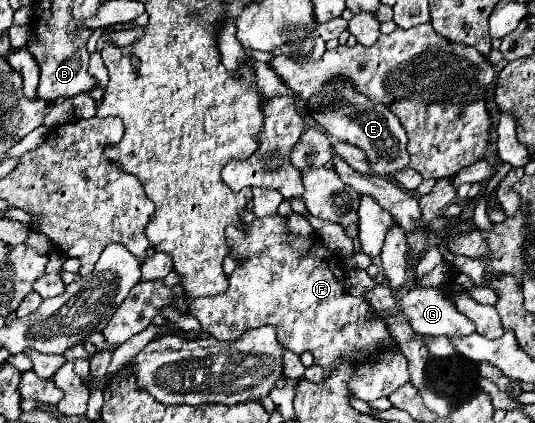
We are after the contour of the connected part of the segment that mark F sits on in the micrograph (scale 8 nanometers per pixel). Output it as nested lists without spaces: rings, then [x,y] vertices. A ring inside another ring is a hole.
[[[279,213],[271,217],[255,219],[253,223],[243,225],[243,229],[229,225],[225,231],[229,257],[235,261],[243,261],[229,277],[229,287],[225,293],[215,297],[199,297],[189,303],[189,313],[199,319],[201,329],[211,333],[211,337],[219,341],[233,341],[239,339],[245,331],[257,329],[263,325],[277,327],[277,339],[281,345],[291,349],[293,353],[301,355],[305,351],[311,351],[315,357],[315,363],[323,369],[331,369],[337,359],[353,365],[355,373],[349,381],[349,391],[357,399],[373,401],[379,397],[389,397],[389,393],[397,391],[401,385],[409,381],[407,361],[405,357],[393,349],[389,349],[389,331],[387,325],[373,317],[371,305],[365,297],[351,297],[345,289],[345,267],[343,263],[323,245],[321,237],[301,237],[297,233],[291,233],[287,229],[287,217],[281,217]]]

